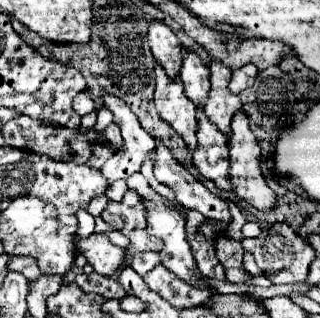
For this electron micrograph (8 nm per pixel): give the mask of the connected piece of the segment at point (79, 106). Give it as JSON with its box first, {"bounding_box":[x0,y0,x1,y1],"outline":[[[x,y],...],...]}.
{"bounding_box":[74,91,96,115],"outline":[[[82,91],[82,93],[78,93],[76,97],[74,97],[74,111],[78,113],[78,115],[86,115],[86,113],[90,113],[90,111],[94,111],[96,109],[96,103],[92,101],[92,97],[86,93],[86,91]]]}

